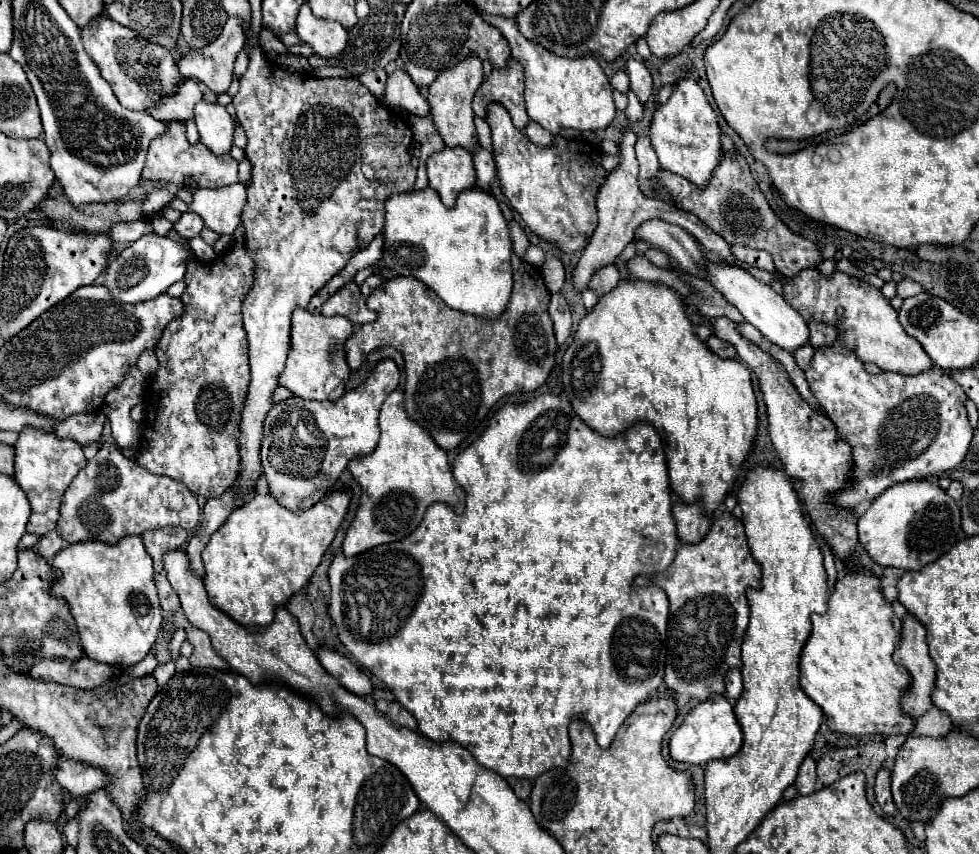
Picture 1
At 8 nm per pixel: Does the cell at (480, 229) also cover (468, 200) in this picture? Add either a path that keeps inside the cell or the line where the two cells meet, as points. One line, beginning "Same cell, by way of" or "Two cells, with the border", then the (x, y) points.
Same cell, by way of (470, 219), (461, 202)

